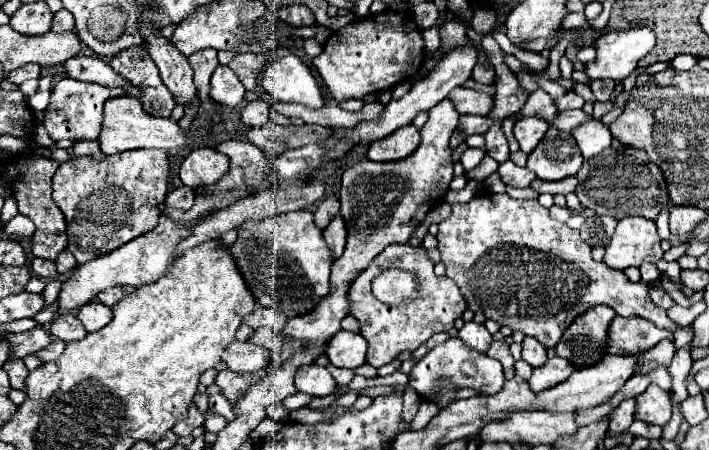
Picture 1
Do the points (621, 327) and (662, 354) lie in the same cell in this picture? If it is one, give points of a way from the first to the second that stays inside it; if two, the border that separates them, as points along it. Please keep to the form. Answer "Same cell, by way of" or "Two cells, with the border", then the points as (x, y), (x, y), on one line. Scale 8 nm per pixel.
Two cells, with the border (644, 351), (648, 351), (650, 350), (650, 348), (656, 347), (656, 344), (659, 344), (660, 340), (673, 340)

